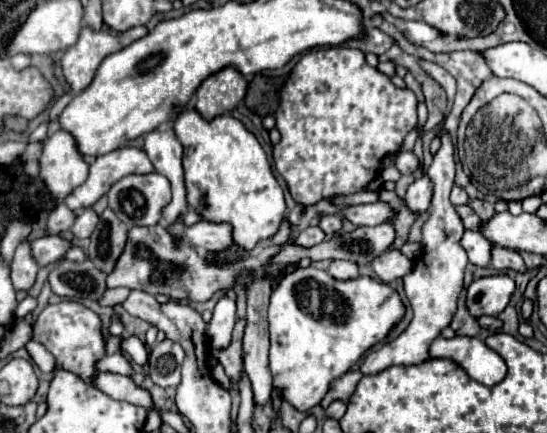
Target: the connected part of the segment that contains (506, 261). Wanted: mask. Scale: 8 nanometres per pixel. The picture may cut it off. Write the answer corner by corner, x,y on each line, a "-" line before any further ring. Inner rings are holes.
492,247
492,261
490,265
494,269
514,269
514,271
526,271
526,265
522,257
510,249
502,247

